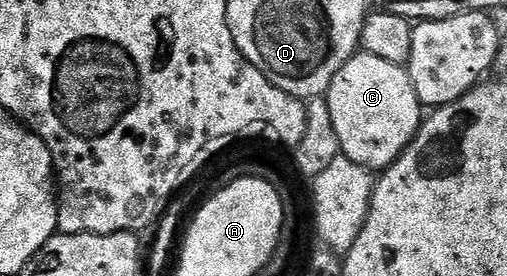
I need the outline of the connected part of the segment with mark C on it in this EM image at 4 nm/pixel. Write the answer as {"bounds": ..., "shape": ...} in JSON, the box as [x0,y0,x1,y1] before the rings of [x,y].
{"bounds":[327,54,423,170],"shape":[[[358,54],[350,58],[335,74],[331,82],[327,99],[330,106],[331,120],[341,147],[340,155],[368,170],[384,170],[405,154],[407,146],[413,143],[423,123],[423,106],[415,94],[415,86],[411,82],[408,71],[400,64],[383,62],[383,58],[375,58],[368,54]]]}

